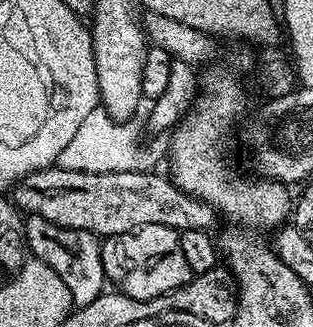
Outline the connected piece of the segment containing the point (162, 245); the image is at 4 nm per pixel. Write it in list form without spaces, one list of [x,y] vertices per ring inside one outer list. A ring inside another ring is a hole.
[[[145,224],[131,232],[107,236],[101,241],[102,265],[107,281],[117,291],[128,294],[132,298],[156,298],[184,286],[191,278],[188,261],[184,259],[184,250],[180,250],[179,233],[168,226],[159,224]]]

